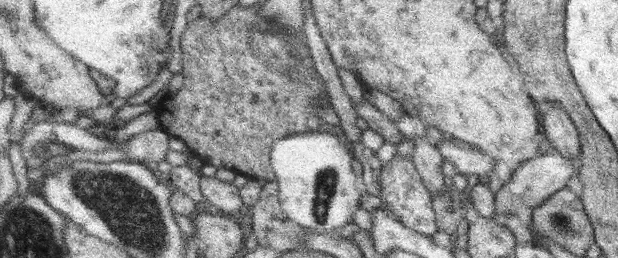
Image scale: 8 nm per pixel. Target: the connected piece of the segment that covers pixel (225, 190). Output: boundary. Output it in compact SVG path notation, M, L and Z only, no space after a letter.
M201 177L202 189L206 194L207 201L223 210L224 212L238 216L244 207L244 197L241 189L234 182L221 181L216 177Z

